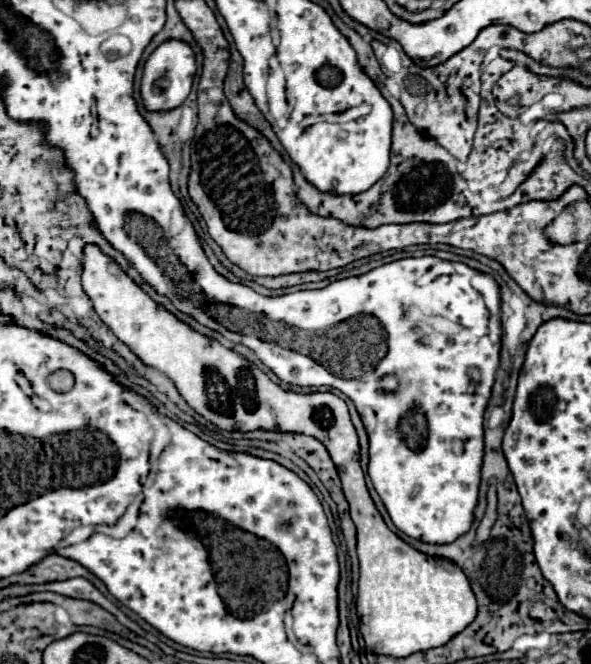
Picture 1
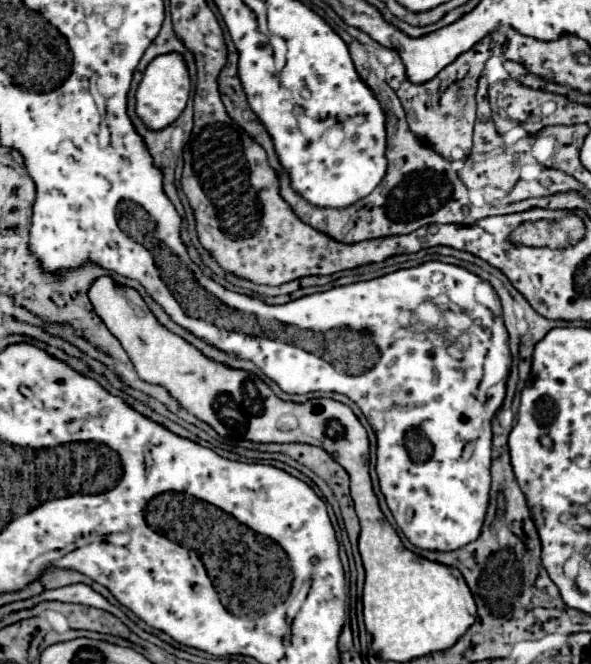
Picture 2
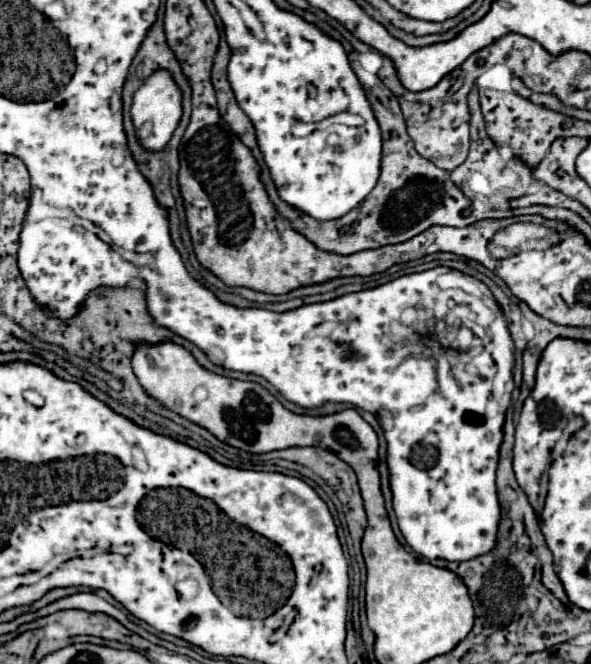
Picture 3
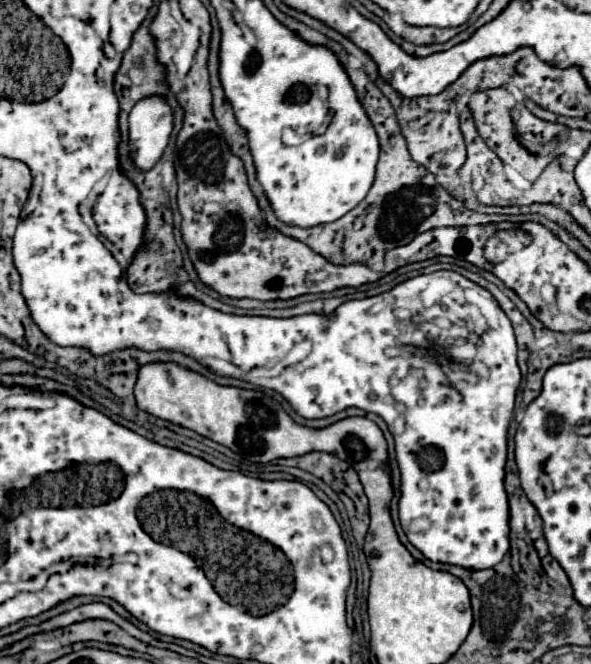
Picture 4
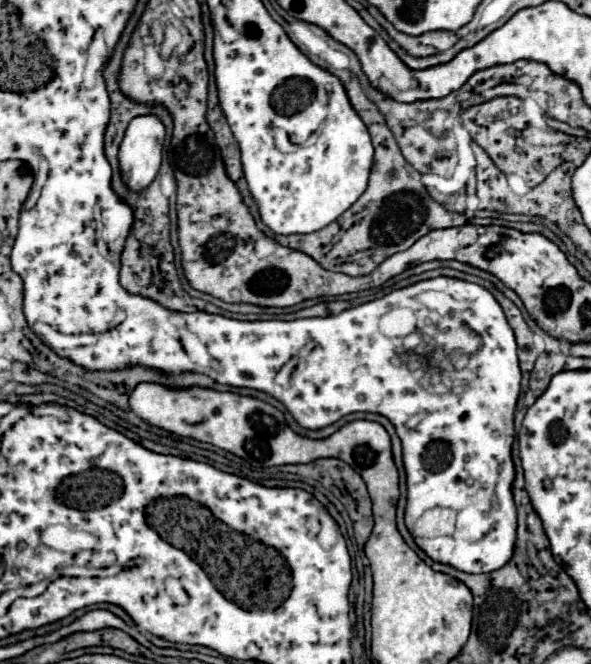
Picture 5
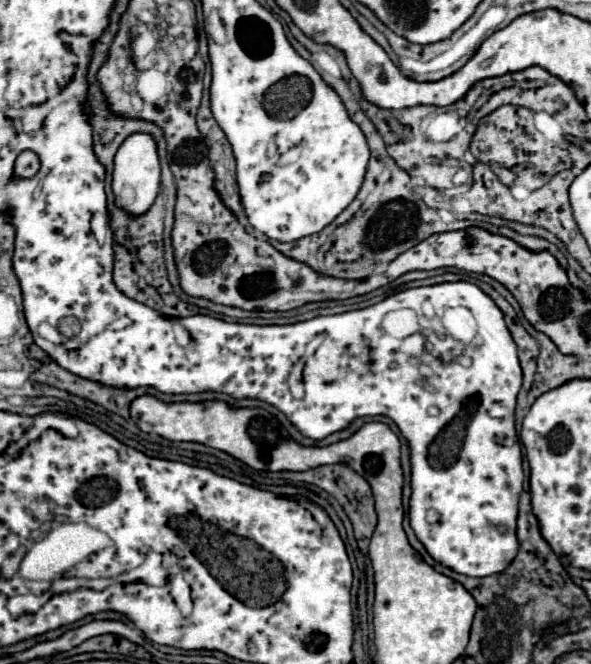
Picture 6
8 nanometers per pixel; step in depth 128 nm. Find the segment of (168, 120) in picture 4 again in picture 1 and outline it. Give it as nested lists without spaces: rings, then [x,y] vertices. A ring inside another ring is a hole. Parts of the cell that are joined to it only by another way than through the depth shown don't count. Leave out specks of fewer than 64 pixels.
[[[168,40],[168,44],[160,44],[160,48],[152,52],[152,56],[146,60],[144,66],[144,76],[140,86],[144,108],[150,112],[162,112],[180,106],[190,94],[194,74],[196,74],[196,60],[188,44],[180,44],[180,40]]]

